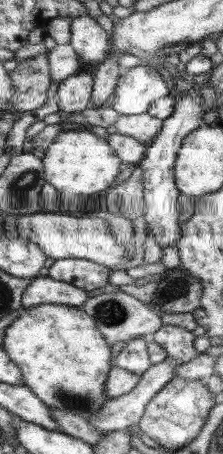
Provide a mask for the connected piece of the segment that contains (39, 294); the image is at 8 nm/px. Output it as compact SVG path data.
M38 275L29 281L23 297L23 307L25 309L40 304L56 304L81 308L89 299L87 294L74 287L74 284Z

